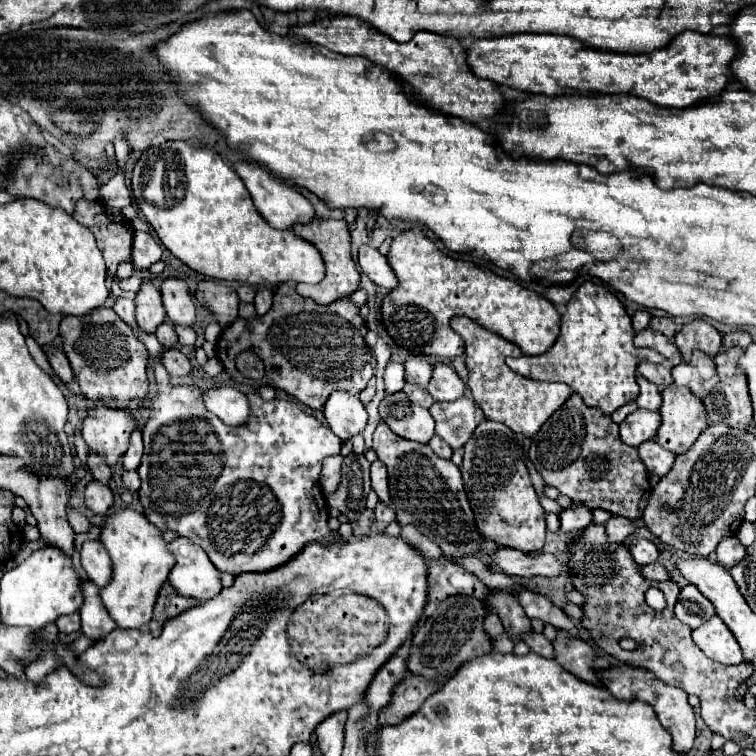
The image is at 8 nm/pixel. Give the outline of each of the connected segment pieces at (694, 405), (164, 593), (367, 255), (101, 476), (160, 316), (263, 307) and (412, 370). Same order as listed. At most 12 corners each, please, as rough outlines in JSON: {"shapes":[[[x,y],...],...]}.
{"shapes":[[[663,388],[655,442],[685,454],[709,426],[687,388]],[[165,582],[159,592],[149,630],[159,636],[163,624],[197,606]],[[369,244],[359,248],[359,264],[377,286],[397,288],[387,258]],[[89,450],[87,466],[95,480],[109,484],[111,468]],[[141,284],[135,298],[137,324],[155,332],[167,314],[161,292]],[[259,290],[255,296],[255,310],[263,316],[273,302],[269,290]],[[425,356],[405,360],[405,380],[427,386],[433,366]]]}

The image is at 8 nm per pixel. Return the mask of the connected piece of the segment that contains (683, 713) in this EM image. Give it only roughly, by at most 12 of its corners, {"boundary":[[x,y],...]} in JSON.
{"boundary":[[633,664],[603,670],[615,698],[639,698],[655,708],[687,754],[695,740],[695,714],[683,690]]}

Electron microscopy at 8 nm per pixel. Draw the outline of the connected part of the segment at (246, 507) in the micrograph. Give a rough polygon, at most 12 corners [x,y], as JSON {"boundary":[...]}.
{"boundary":[[197,386],[143,426],[151,524],[219,572],[275,570],[339,540],[317,482],[341,450],[299,402],[249,424]]}

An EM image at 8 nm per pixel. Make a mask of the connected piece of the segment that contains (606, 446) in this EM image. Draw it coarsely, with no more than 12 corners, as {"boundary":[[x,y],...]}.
{"boundary":[[571,394],[531,438],[545,484],[613,516],[651,496],[637,448]]}

